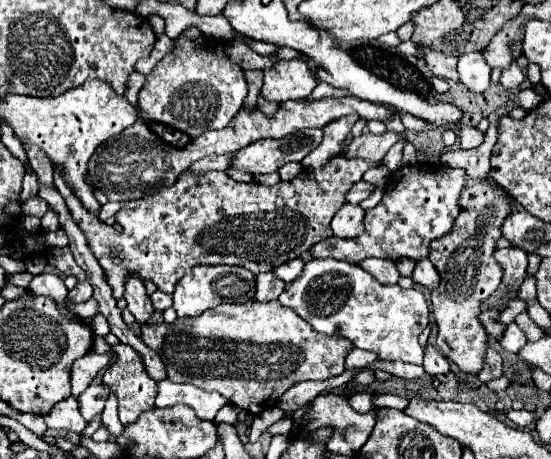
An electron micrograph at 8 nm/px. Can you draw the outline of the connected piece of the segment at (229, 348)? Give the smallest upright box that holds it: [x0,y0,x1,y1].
[142,300,352,416]

